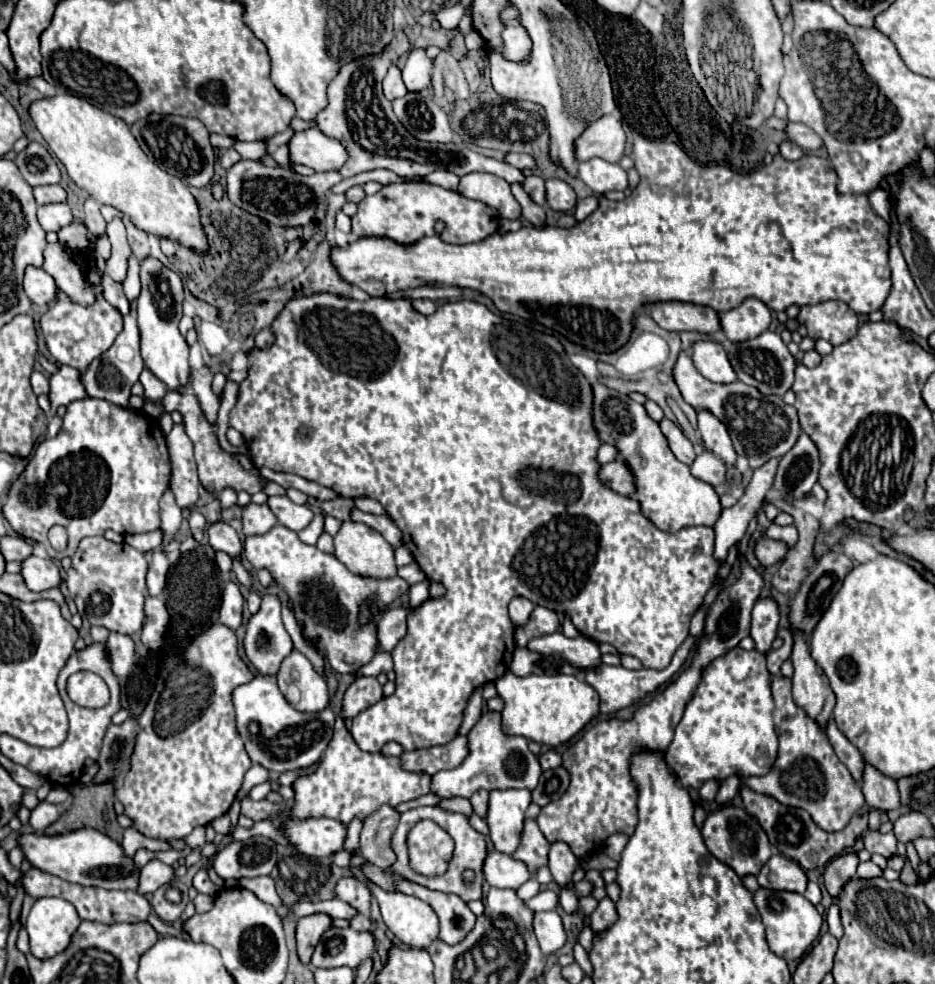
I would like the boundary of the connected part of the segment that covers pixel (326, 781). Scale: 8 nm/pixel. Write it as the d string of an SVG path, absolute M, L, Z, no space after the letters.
M337 718L335 734L319 762L319 768L311 776L297 778L295 788L295 804L293 804L293 818L333 818L349 824L355 816L367 818L383 804L397 806L407 800L415 800L423 794L429 794L431 776L429 774L413 774L405 772L399 766L399 758L389 758L381 754L369 754L359 750L353 736L345 728L345 722Z

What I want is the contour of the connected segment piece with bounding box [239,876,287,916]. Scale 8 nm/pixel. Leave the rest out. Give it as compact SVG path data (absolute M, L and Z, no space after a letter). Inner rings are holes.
M257 876L257 878L241 878L241 880L239 880L239 886L241 888L247 888L249 892L253 892L253 894L255 894L259 900L273 904L281 916L285 916L285 914L287 914L285 906L281 904L281 898L279 898L279 896L277 896L277 892L275 892L273 880L271 880L269 876Z

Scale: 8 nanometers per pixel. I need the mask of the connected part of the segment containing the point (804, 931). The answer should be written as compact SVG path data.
M759 888L753 894L753 902L755 902L755 906L757 906L757 910L759 910L761 918L763 918L763 924L767 928L769 948L777 956L785 958L787 962L799 960L805 954L805 950L811 946L811 942L819 936L823 918L821 918L821 914L815 910L815 906L803 894Z

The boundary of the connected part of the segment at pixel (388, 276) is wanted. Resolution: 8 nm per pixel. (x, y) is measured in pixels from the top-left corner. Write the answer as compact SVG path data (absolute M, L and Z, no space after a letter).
M637 138L633 144L633 154L631 154L635 168L641 176L639 186L631 192L629 198L623 202L611 202L611 200L599 200L599 208L587 216L585 222L579 222L573 228L559 228L559 226L523 226L517 232L507 232L507 234L493 234L481 242L475 244L465 244L465 246L455 246L455 244L445 244L439 236L431 238L421 238L419 242L411 246L401 246L393 240L387 238L359 238L351 242L347 248L333 248L331 250L331 260L337 266L339 274L351 282L363 288L371 296L385 296L385 292L395 292L395 290L407 290L407 288L417 288L425 286L429 282L445 284L445 286L461 286L469 290L479 290L481 294L489 296L495 306L501 312L515 314L523 320L529 320L533 324L547 324L547 330L559 332L561 336L569 338L575 344L581 344L589 350L597 352L613 352L619 350L623 344L627 344L629 334L631 334L631 322L633 322L633 310L637 310L643 304L651 302L665 302L665 300L683 300L699 306L711 306L715 312L727 312L735 306L739 306L747 296L755 296L761 302L767 304L769 310L781 312L789 306L805 306L805 304L821 304L827 300L841 300L849 308L853 308L857 314L869 314L877 308L883 306L883 302L889 296L891 290L891 268L889 268L889 224L881 218L875 216L875 210L869 204L867 194L841 194L837 190L837 174L833 164L827 158L819 156L803 156L797 162L789 162L781 158L779 154L773 156L773 162L769 166L763 166L751 174L739 174L731 170L729 166L723 164L713 164L713 166L699 166L693 162L677 144L673 142L663 142L663 140L647 140L647 138Z

